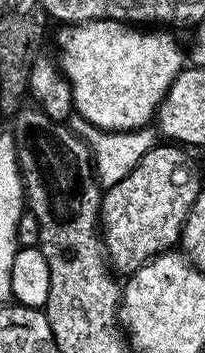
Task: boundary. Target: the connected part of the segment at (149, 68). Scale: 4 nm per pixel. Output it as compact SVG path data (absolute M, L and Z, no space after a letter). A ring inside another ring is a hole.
M86 20L83 24L68 24L60 27L60 29L57 63L62 68L69 86L73 90L73 102L78 116L93 122L93 126L103 128L107 132L133 132L137 128L148 127L156 119L159 107L169 90L169 86L177 78L177 74L183 71L185 67L185 52L179 49L178 42L171 36L154 36L153 33L147 32L151 30L140 30L138 27L121 20Z

